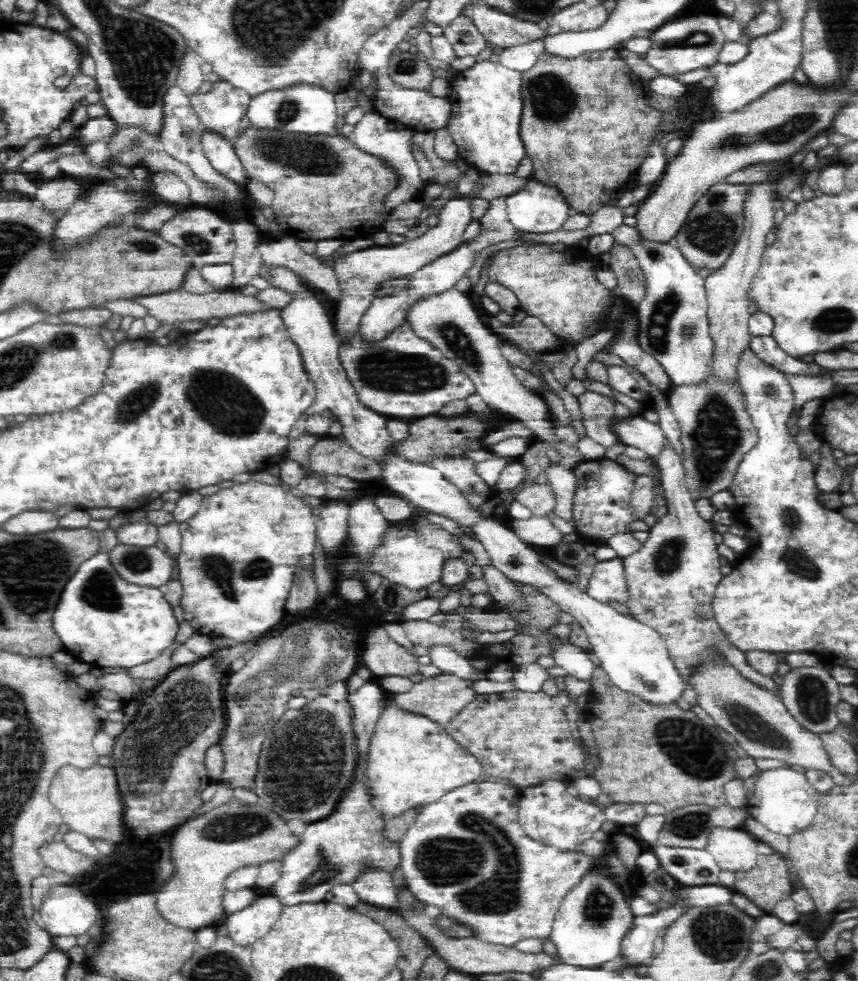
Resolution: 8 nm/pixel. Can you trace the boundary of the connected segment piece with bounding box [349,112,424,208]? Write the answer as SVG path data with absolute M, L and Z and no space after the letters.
M374 112L366 113L361 120L354 126L354 131L350 136L350 140L353 141L360 149L374 153L384 157L390 163L394 164L394 167L398 168L398 171L402 174L402 183L392 194L390 199L387 200L391 208L396 208L408 200L412 200L418 196L424 190L424 183L419 178L419 168L412 157L409 149L409 141L413 138L413 133L410 130L398 130L390 131L387 129L388 120L383 119L381 116L374 114Z

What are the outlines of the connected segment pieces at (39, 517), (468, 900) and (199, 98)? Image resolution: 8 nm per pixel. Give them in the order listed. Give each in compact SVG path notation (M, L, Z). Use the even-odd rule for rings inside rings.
M22 512L3 524L10 534L40 534L58 528L59 516L50 512Z
M491 779L480 780L479 782L474 780L461 787L454 788L454 790L447 792L442 798L434 801L432 804L426 804L426 806L419 809L416 822L410 824L410 829L397 844L400 855L399 868L404 873L404 887L407 887L416 899L426 905L433 904L440 909L440 912L468 925L472 925L474 931L476 931L476 936L480 937L480 939L511 947L517 940L523 938L548 939L555 912L559 909L562 900L584 878L584 874L589 872L591 866L598 861L594 855L586 856L582 852L575 851L562 852L534 842L534 840L524 833L524 830L518 823L519 793L520 791L516 791L512 785L495 782Z
M214 80L204 94L192 94L190 103L202 127L224 134L229 140L237 139L240 121L246 115L251 97L229 83Z

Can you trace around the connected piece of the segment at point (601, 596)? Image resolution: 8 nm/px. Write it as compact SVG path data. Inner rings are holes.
M618 557L606 562L597 562L586 586L586 594L599 602L618 606L624 604L625 593L626 581L622 560Z

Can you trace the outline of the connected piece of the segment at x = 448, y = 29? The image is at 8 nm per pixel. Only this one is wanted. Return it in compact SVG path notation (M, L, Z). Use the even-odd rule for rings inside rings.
M461 13L450 21L451 23L444 27L444 36L456 49L456 56L476 56L486 47L486 37L476 28L472 15Z

